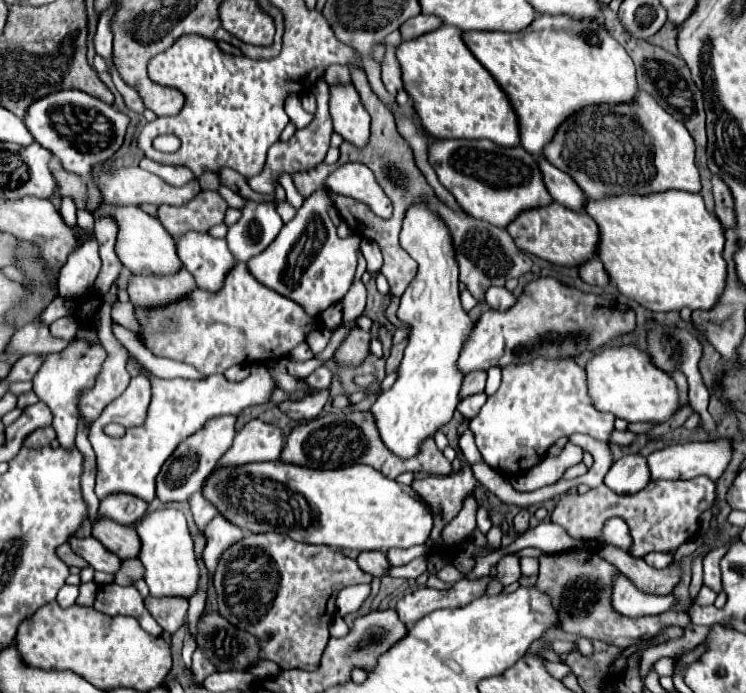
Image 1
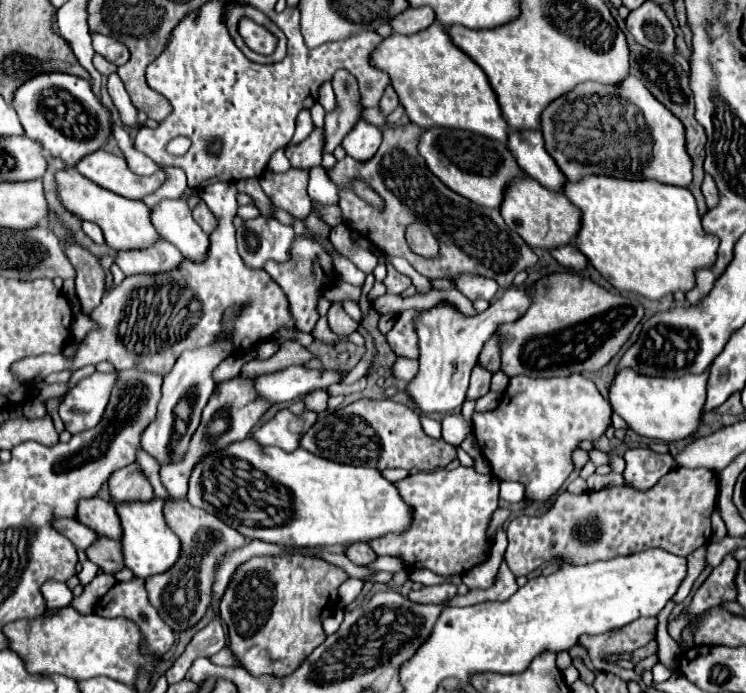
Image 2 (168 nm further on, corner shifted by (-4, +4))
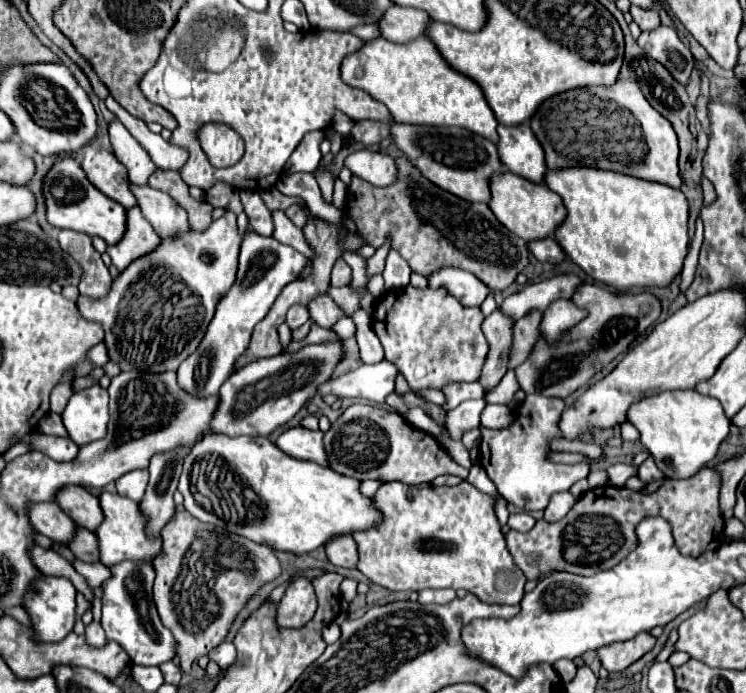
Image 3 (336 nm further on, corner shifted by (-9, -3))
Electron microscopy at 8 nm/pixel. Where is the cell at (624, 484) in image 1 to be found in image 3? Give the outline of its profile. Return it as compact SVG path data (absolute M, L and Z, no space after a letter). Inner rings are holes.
M651 456L639 466L639 478L643 480L643 482L655 482L655 480L661 480L663 478L663 474L661 474L661 470L655 466L655 462L651 460Z

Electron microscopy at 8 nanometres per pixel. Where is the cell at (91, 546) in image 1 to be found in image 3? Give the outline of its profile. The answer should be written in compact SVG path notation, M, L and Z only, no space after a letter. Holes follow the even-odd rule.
M55 502L27 504L27 516L29 516L31 526L39 534L59 544L67 544L73 538L75 524L69 516L65 516L65 512L61 512L61 508Z

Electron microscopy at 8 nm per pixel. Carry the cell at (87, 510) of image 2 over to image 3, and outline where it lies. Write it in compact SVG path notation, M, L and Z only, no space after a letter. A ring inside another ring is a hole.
M65 486L55 496L55 504L79 526L89 528L91 532L101 524L103 514L99 508L97 496L87 492L81 486Z

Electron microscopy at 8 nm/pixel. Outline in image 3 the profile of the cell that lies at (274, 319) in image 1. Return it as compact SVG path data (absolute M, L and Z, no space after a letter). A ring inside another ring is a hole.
M227 212L223 218L213 220L205 232L185 232L185 236L169 236L169 240L161 238L161 244L149 252L149 256L133 260L125 272L119 272L119 276L113 280L109 296L97 300L79 294L77 308L83 318L103 324L109 358L111 362L117 362L123 372L129 372L133 368L141 372L177 370L189 352L193 352L203 340L205 328L213 318L219 298L235 282L239 244L241 236L233 212Z

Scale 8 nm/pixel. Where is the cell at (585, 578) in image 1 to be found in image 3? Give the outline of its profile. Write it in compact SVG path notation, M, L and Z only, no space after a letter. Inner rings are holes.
M641 632L641 636L635 636L627 642L617 642L605 648L599 648L599 660L607 672L623 672L627 666L637 662L643 654L647 654L655 646L655 638L649 632Z

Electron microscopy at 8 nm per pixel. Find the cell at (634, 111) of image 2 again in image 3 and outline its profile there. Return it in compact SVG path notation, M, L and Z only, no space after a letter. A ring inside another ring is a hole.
M617 80L613 86L583 86L547 98L531 116L529 126L545 150L549 168L589 166L635 178L681 186L677 136L641 94L635 80Z

